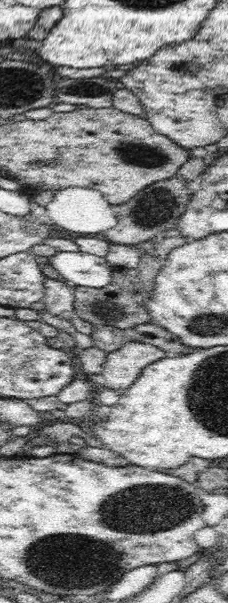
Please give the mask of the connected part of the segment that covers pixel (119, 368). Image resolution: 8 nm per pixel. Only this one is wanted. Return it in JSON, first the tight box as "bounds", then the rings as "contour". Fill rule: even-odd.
{"bounds":[101,340,164,392],"contour":[[[129,340],[118,350],[107,353],[101,372],[106,388],[124,392],[132,386],[144,367],[164,357],[164,350],[154,345]]]}

